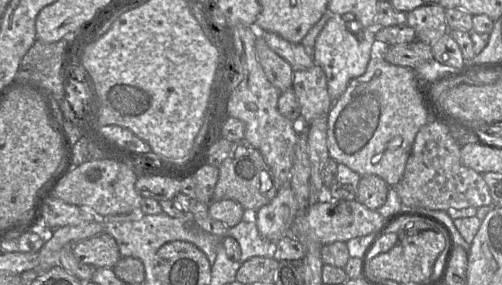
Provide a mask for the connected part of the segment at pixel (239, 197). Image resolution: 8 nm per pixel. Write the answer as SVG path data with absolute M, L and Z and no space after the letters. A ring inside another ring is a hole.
M244 138L232 142L228 157L219 166L213 201L233 200L238 202L245 211L258 211L271 202L278 189L279 181L275 178L262 154Z

